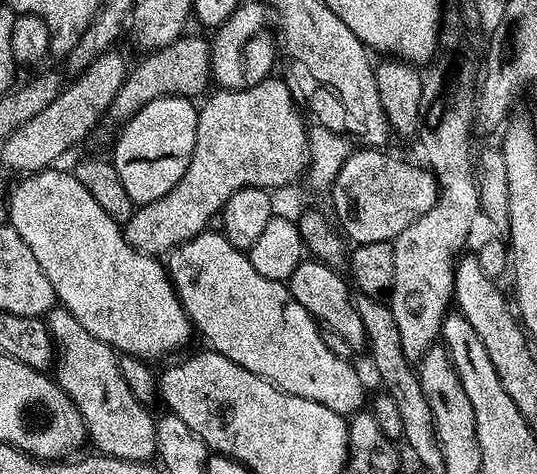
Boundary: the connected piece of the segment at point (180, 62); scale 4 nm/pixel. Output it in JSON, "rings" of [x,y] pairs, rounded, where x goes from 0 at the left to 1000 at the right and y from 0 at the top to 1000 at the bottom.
{"rings":[[[339,74],[331,84],[317,89],[309,99],[277,110],[255,139],[253,135],[240,148],[238,162],[229,171],[227,184],[212,205],[212,215],[205,222],[199,236],[203,253],[212,251],[218,259],[246,249],[272,219],[305,205],[348,205],[365,207],[385,179],[393,177],[395,152],[395,101],[393,89],[382,78],[365,74]]]}

